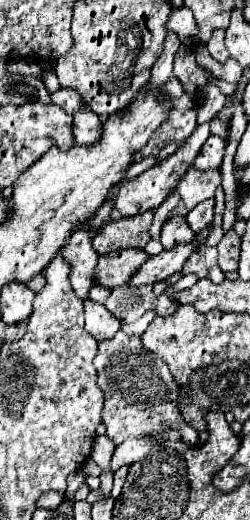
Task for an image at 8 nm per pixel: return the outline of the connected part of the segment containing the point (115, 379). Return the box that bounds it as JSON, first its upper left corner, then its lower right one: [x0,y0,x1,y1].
[94,331,200,447]

